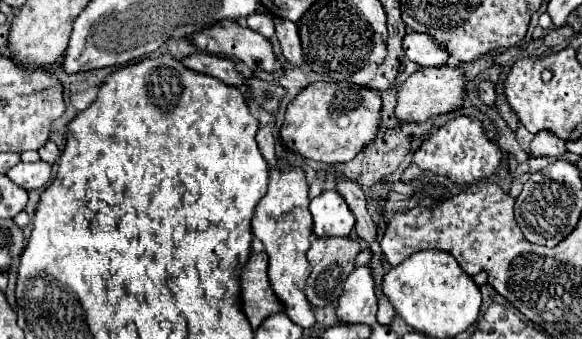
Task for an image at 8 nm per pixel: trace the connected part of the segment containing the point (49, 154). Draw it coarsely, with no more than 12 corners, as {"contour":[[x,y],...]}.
{"contour":[[48,140],[40,150],[40,158],[48,164],[58,160],[58,146]]}

